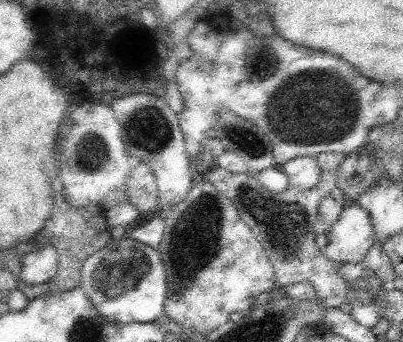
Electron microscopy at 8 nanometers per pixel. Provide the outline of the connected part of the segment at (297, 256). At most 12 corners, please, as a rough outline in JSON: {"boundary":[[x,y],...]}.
{"boundary":[[221,166],[200,175],[234,204],[273,267],[276,291],[310,283],[327,308],[350,285],[319,250],[319,204],[337,188],[264,189]]}

